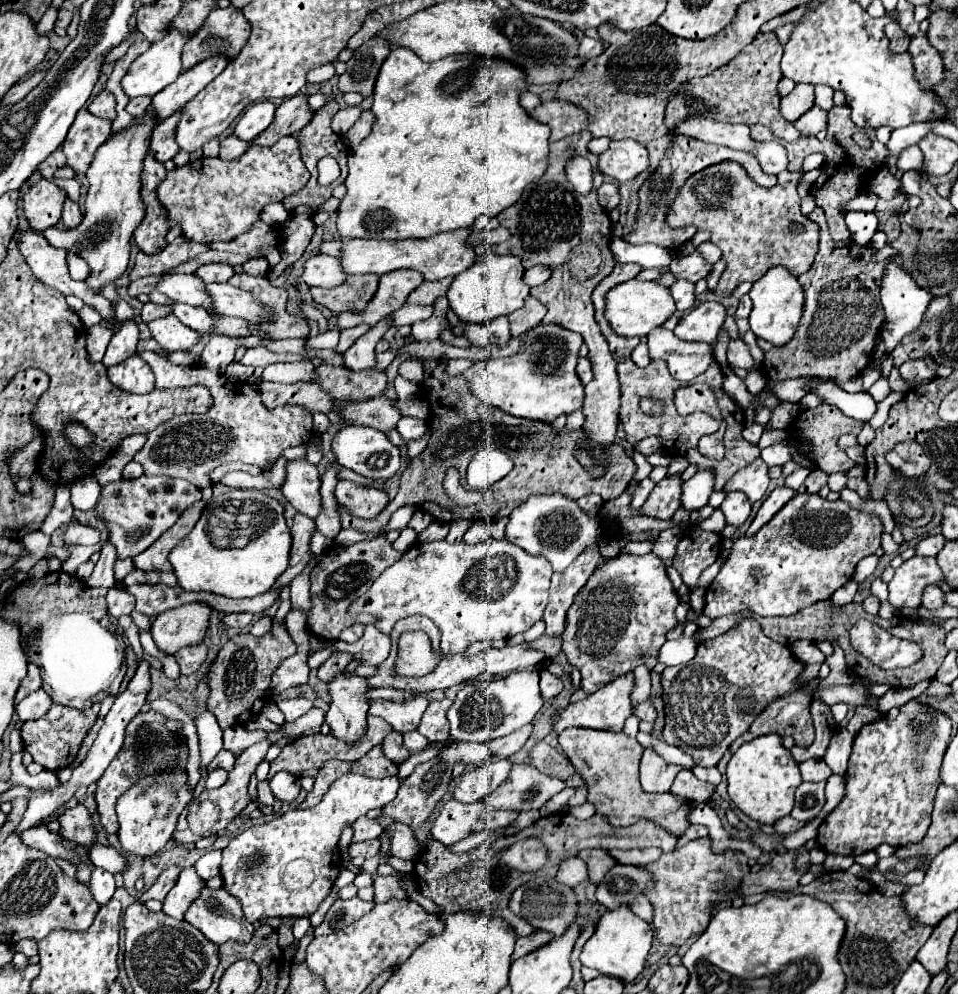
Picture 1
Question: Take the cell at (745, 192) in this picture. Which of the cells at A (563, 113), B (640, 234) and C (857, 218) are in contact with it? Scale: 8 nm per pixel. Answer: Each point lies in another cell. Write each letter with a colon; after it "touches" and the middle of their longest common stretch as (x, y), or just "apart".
A: apart
B: touches (703, 169)
C: apart

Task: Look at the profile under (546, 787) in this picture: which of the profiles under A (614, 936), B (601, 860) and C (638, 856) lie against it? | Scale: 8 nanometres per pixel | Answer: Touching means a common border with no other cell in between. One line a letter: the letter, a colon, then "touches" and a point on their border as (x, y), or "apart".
A: apart
B: apart
C: apart

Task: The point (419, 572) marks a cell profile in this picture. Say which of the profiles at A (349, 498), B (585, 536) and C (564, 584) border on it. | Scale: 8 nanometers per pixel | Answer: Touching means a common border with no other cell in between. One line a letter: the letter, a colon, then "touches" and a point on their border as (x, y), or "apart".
A: apart
B: touches (531, 553)
C: touches (547, 595)

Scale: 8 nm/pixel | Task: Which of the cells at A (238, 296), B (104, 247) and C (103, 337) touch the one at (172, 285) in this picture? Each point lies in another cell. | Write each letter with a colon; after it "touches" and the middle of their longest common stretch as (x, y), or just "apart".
A: touches (209, 298)
B: apart
C: apart

